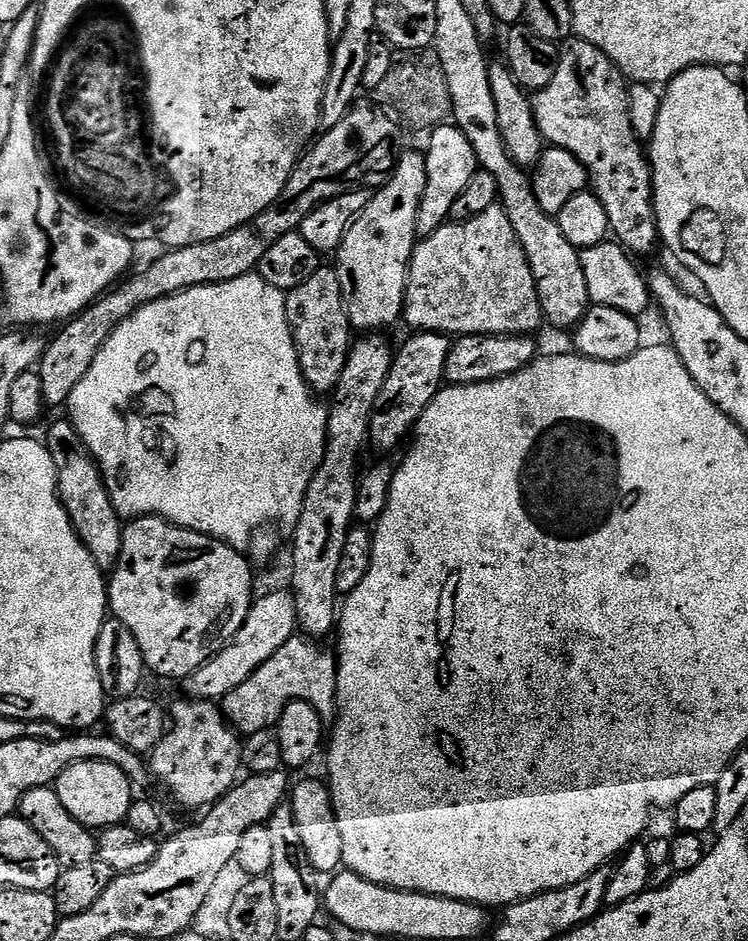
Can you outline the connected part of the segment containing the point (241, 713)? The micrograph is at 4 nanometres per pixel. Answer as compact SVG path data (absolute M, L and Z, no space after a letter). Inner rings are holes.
M303 634L292 636L238 690L230 690L222 701L224 719L236 729L241 737L256 736L259 732L275 729L280 721L282 710L295 700L306 702L318 710L318 718L322 718L325 726L336 723L336 662L337 653L323 648L317 642Z

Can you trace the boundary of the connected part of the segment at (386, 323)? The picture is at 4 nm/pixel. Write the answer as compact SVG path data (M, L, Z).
M424 152L399 153L396 168L382 187L371 193L366 210L350 225L334 253L334 267L340 285L348 322L360 334L376 334L380 328L388 328L401 319L404 310L404 292L408 289L408 264L412 261L412 249L418 243L416 215L418 202L422 202L422 190L426 190L426 162Z

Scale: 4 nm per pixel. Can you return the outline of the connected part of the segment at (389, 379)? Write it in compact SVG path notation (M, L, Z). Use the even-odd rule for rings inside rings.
M416 332L401 348L395 349L390 374L386 374L386 382L382 382L382 390L378 394L378 402L374 402L368 431L371 447L384 452L380 454L392 454L388 452L394 451L400 443L403 445L409 439L426 406L430 406L432 399L440 393L445 383L446 354L451 345L452 340L445 333Z

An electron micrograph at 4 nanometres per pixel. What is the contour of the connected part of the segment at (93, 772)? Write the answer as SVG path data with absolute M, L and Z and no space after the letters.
M97 760L78 762L62 770L54 787L58 798L62 798L62 806L66 806L71 816L93 830L103 830L125 823L134 799L134 785L128 775L110 762Z

